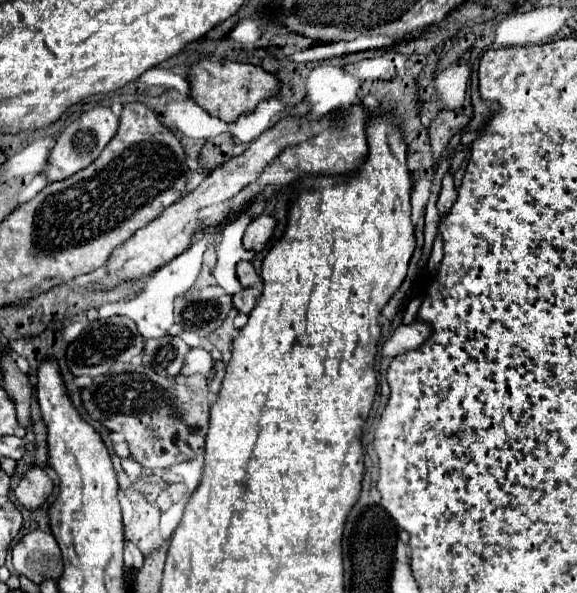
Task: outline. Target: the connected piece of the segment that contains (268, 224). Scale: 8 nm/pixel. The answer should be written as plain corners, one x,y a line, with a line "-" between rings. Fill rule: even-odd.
260,214
246,228
244,248
246,250
254,250
254,252
264,250
264,246
270,242
274,230
276,230
276,218
268,216
268,214

